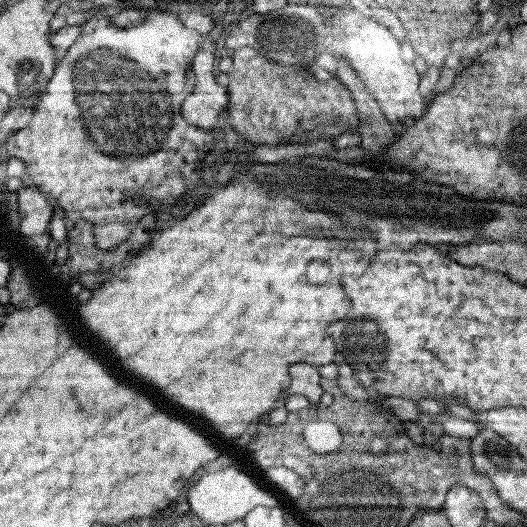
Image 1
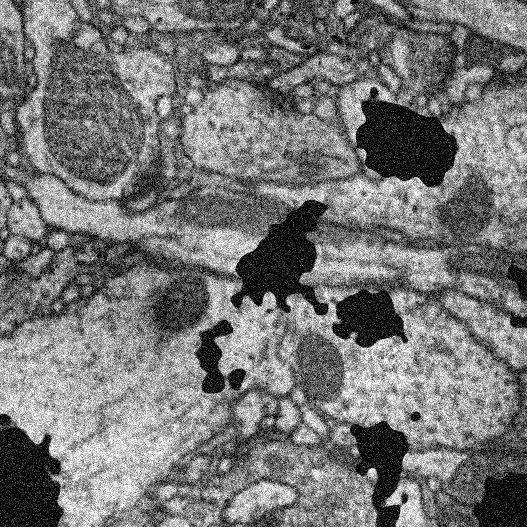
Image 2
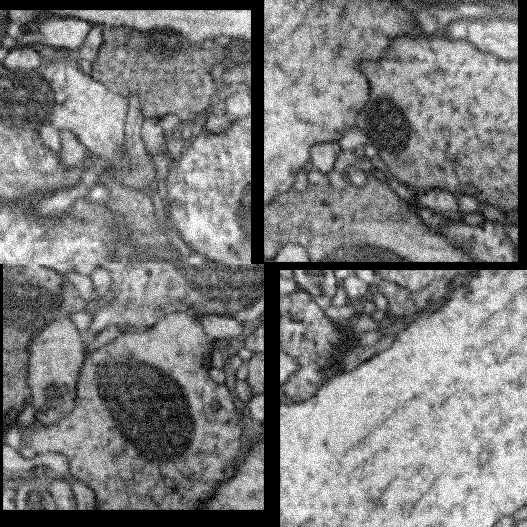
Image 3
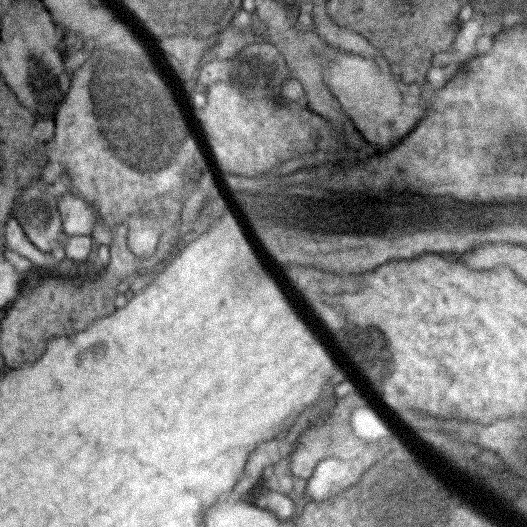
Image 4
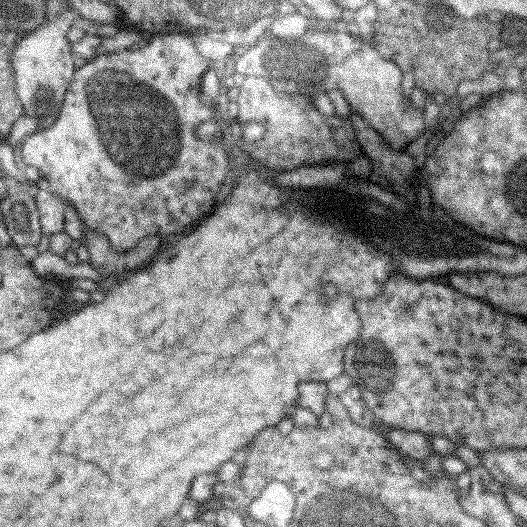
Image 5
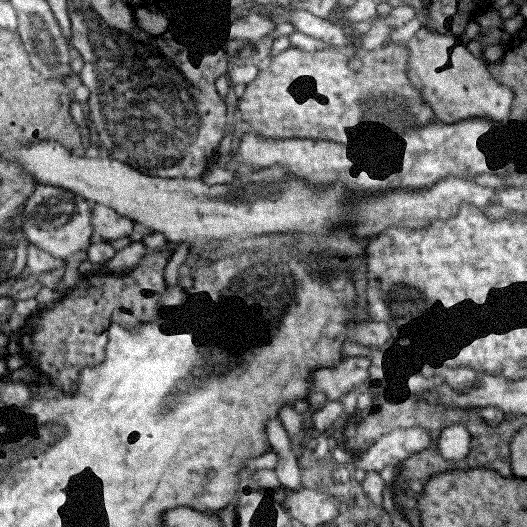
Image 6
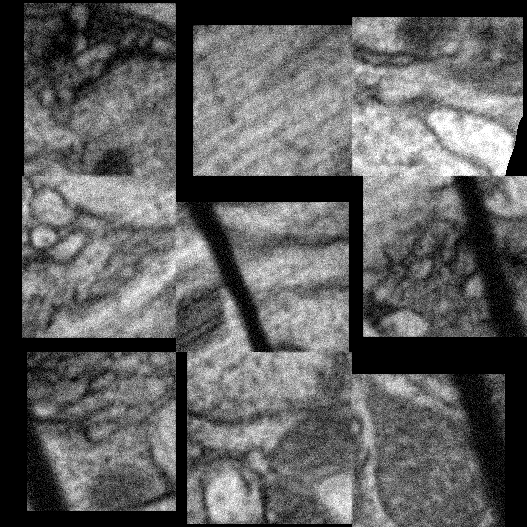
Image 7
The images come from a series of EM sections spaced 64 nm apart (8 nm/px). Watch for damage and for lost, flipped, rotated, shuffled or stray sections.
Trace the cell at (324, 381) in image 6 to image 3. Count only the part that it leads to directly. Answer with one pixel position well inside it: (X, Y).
(323, 156)

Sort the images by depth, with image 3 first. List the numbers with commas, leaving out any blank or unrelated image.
3, 5, 1, 4, 2, 7, 6

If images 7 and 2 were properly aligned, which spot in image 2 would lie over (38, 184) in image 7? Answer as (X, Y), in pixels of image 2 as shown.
(16, 195)

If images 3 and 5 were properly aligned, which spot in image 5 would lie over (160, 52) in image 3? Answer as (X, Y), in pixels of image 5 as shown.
(436, 24)

